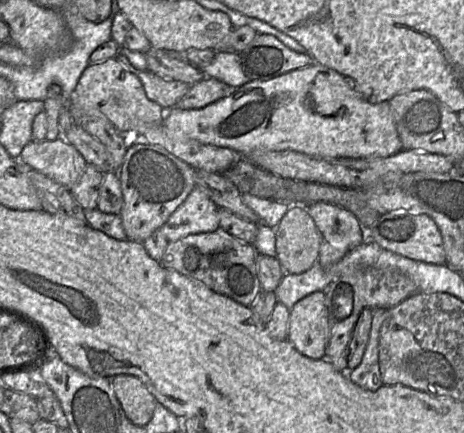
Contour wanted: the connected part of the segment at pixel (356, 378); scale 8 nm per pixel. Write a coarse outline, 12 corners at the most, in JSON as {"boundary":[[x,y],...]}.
{"boundary":[[373,309],[369,339],[358,367],[346,373],[368,391],[384,385],[378,345],[386,310]]}

